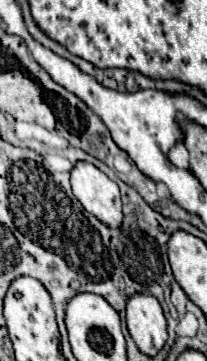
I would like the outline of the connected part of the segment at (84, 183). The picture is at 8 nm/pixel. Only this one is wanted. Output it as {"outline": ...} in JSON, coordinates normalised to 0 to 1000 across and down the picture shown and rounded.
{"outline":[[[377,449],[348,471],[348,532],[377,560],[512,626],[589,626],[589,560],[570,510],[454,454]]]}

